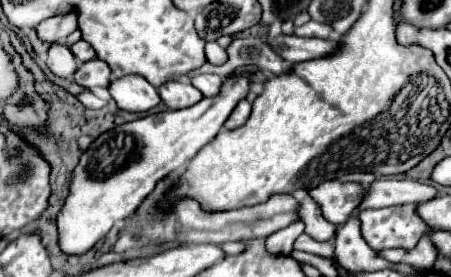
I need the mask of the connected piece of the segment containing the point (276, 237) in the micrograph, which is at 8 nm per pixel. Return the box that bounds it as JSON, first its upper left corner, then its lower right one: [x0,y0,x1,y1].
[265,222,305,254]

